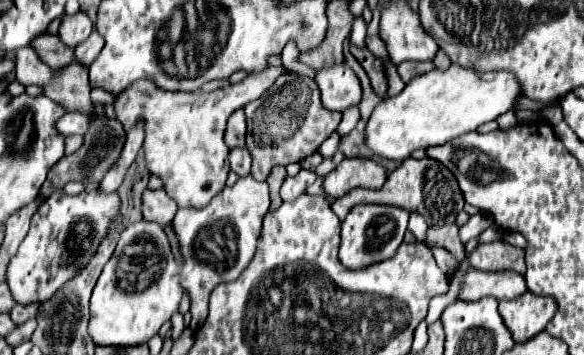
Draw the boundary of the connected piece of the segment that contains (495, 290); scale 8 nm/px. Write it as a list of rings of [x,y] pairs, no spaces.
[[[472,268],[466,274],[460,298],[478,300],[484,296],[494,296],[498,300],[512,300],[512,298],[518,298],[518,294],[524,294],[526,290],[528,288],[522,274],[514,274],[512,270],[482,272]]]

